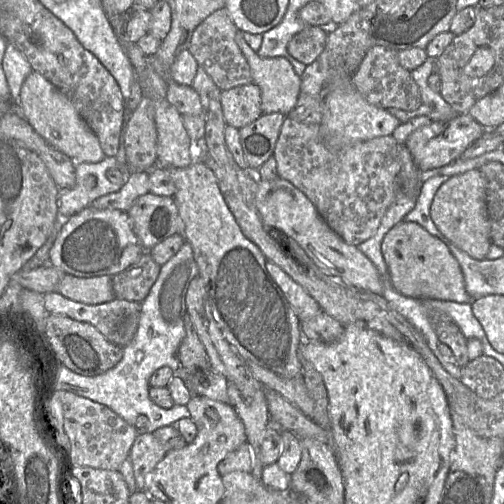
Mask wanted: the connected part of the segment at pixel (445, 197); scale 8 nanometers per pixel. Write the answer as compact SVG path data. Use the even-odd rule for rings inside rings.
M479 169L448 177L433 197L430 216L438 230L456 247L474 259L486 258L491 245L490 220L486 208L486 183Z

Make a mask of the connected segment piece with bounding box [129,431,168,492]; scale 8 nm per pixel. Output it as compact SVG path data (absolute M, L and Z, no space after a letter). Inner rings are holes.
M139 431L129 453L138 490L146 492L146 476L167 452L153 433Z

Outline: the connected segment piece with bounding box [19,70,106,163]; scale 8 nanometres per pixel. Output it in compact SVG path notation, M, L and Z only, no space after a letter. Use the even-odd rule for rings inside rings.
M32 70L22 84L19 98L25 119L54 149L75 162L97 163L106 157L98 138L72 102L44 76Z

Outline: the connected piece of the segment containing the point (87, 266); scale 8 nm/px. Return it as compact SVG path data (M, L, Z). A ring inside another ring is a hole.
M88 206L61 226L49 251L49 263L73 276L113 276L134 264L144 251L127 212Z

